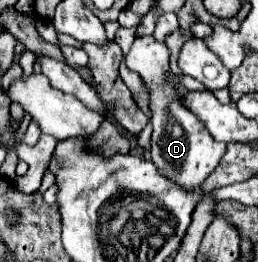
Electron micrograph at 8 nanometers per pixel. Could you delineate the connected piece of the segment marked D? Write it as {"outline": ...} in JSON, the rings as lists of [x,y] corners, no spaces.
{"outline":[[[152,35],[138,37],[132,43],[132,49],[126,57],[128,69],[136,71],[148,93],[150,93],[150,113],[152,113],[152,163],[158,171],[182,185],[184,189],[200,189],[200,183],[216,169],[220,157],[224,155],[226,145],[212,141],[212,135],[204,127],[204,123],[182,103],[182,93],[172,83],[170,73],[170,49],[166,43],[156,41]]]}

